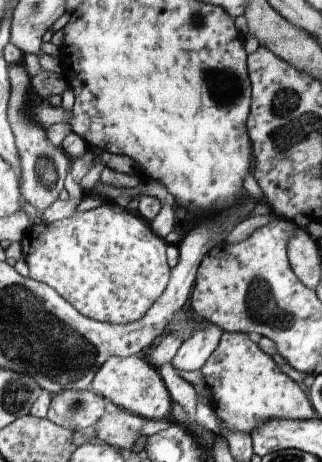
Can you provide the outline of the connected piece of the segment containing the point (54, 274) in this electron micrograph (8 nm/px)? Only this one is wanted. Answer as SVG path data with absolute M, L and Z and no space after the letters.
M102 204L90 211L76 214L54 223L32 224L21 241L22 256L30 270L29 278L48 284L87 318L110 324L130 324L144 318L154 302L165 293L170 266L166 264L166 244L134 216L120 212L114 204Z

